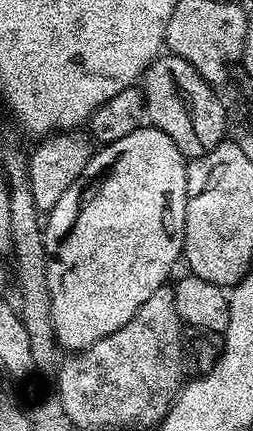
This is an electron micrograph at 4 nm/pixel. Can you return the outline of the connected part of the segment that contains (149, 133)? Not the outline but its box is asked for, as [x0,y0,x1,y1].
[43,125,188,353]

